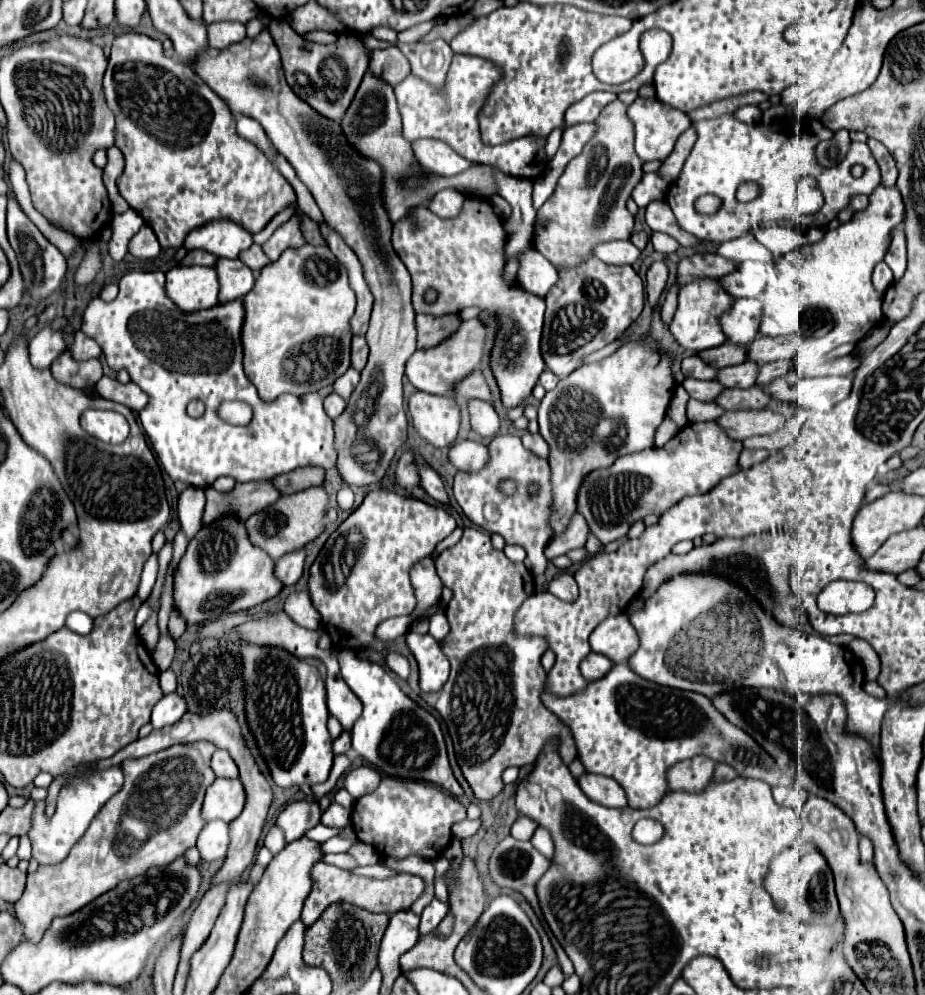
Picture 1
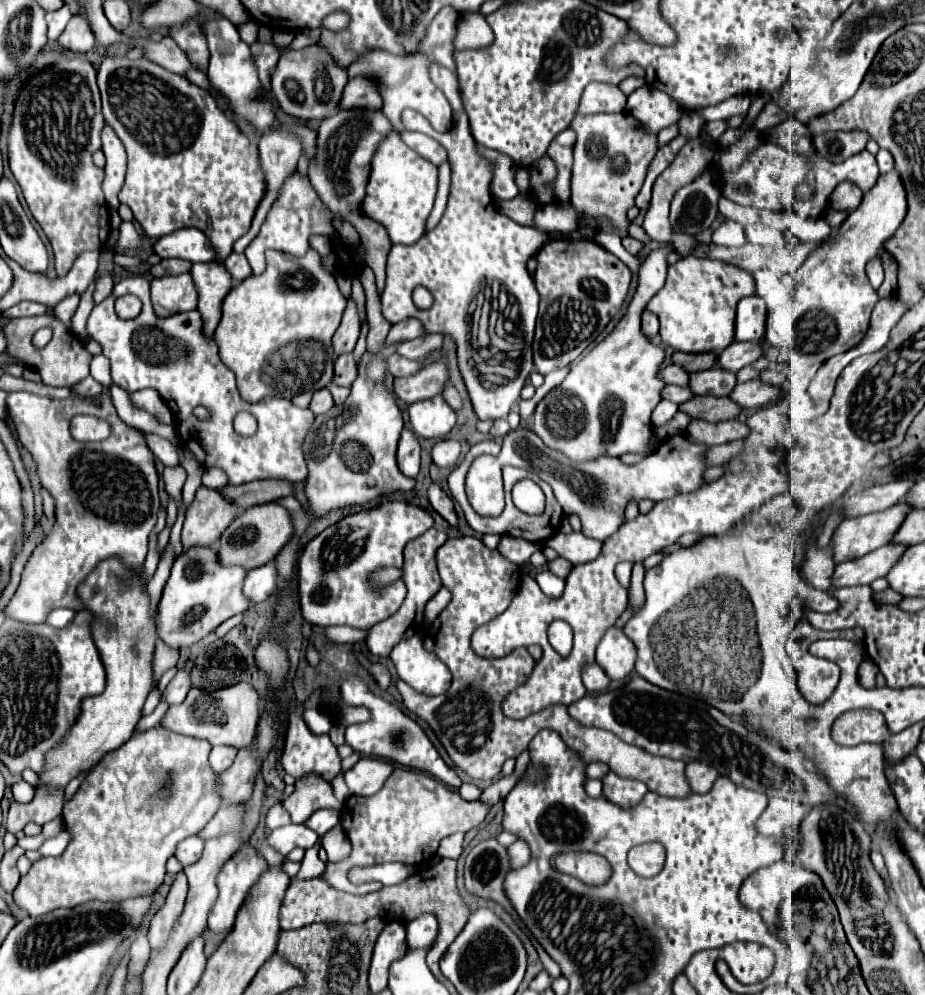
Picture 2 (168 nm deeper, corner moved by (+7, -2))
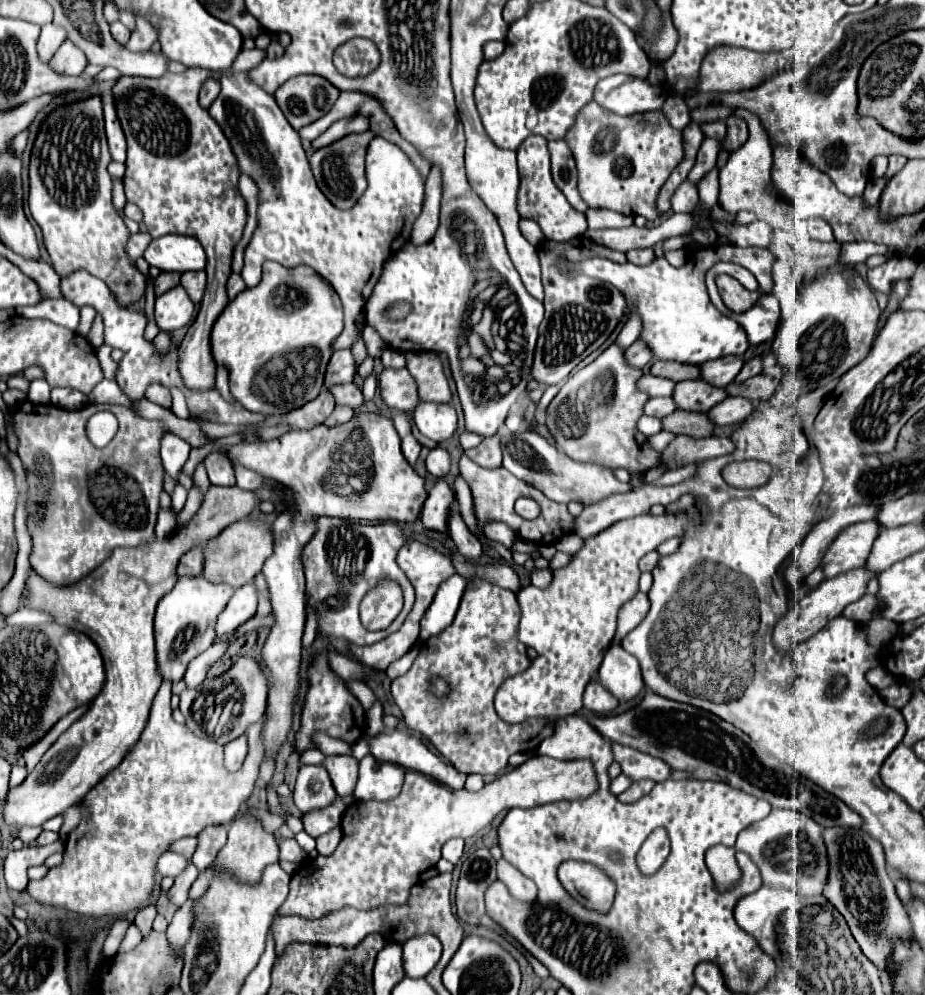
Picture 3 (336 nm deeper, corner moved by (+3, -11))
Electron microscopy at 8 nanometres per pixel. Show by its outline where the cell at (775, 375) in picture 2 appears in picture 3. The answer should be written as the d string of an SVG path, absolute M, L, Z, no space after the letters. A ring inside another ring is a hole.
M757 375L753 379L747 379L743 385L731 383L725 389L729 395L739 395L739 397L745 397L749 401L765 401L765 399L771 399L771 395L775 393L777 381L767 377L767 375Z

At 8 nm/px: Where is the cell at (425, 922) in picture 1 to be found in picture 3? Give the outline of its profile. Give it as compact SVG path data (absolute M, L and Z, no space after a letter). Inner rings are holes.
M435 935L413 937L403 945L403 971L411 979L425 977L441 959L441 943Z

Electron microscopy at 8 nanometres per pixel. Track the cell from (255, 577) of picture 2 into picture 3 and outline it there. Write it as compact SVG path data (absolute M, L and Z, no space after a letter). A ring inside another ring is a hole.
M247 583L233 593L225 609L219 613L215 621L217 637L237 629L239 623L243 623L243 619L249 619L255 611L257 611L257 589L253 587L253 583Z

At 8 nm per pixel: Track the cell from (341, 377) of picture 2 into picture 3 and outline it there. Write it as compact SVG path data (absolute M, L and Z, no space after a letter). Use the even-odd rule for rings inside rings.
M355 383L337 385L337 387L331 387L329 391L335 395L337 405L345 405L345 407L351 407L351 409L359 409L363 405L361 389Z

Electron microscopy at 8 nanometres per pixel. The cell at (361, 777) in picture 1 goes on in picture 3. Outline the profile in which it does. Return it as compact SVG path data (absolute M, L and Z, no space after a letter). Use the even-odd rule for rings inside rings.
M367 755L361 759L359 765L359 781L355 787L355 799L361 801L389 801L393 799L403 785L405 769L391 765L391 763L381 763L373 755Z

